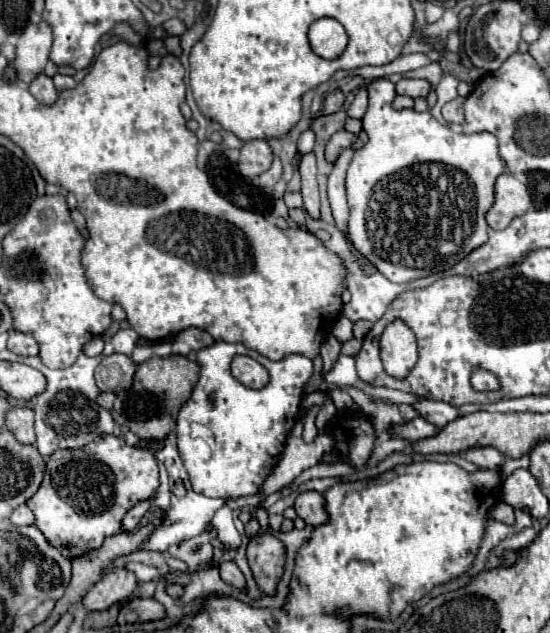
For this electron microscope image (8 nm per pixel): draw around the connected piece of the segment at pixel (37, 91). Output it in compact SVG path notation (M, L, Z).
M43 73L31 83L29 91L41 105L53 105L57 101L57 89L53 85L53 79Z

